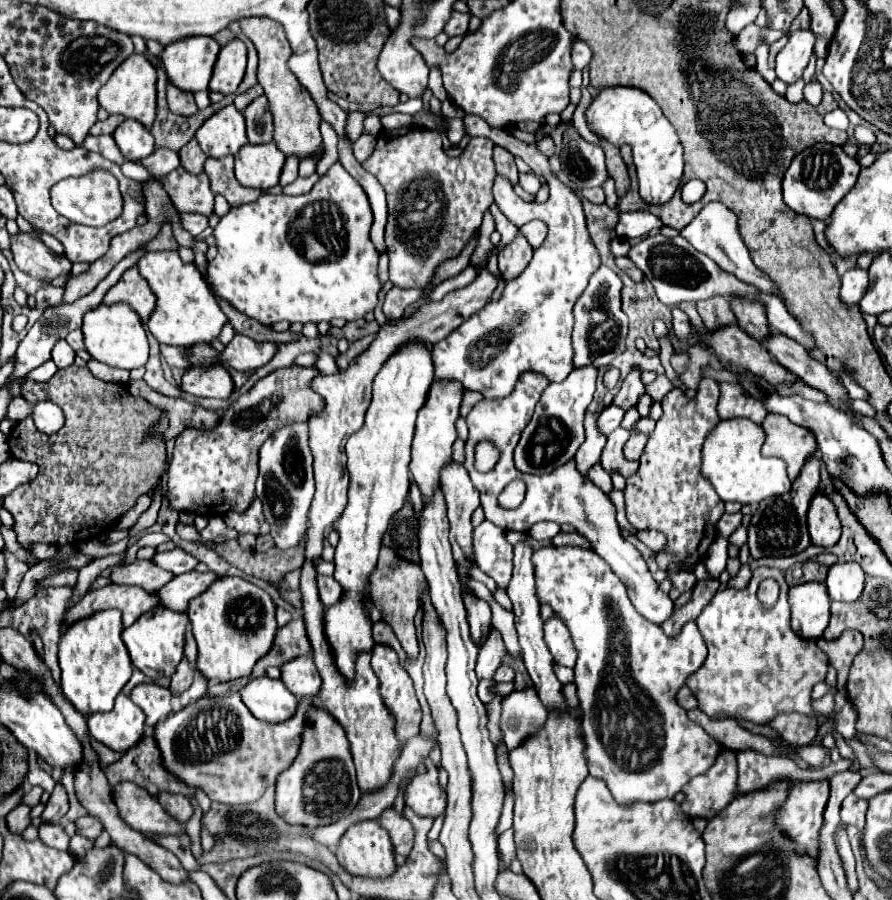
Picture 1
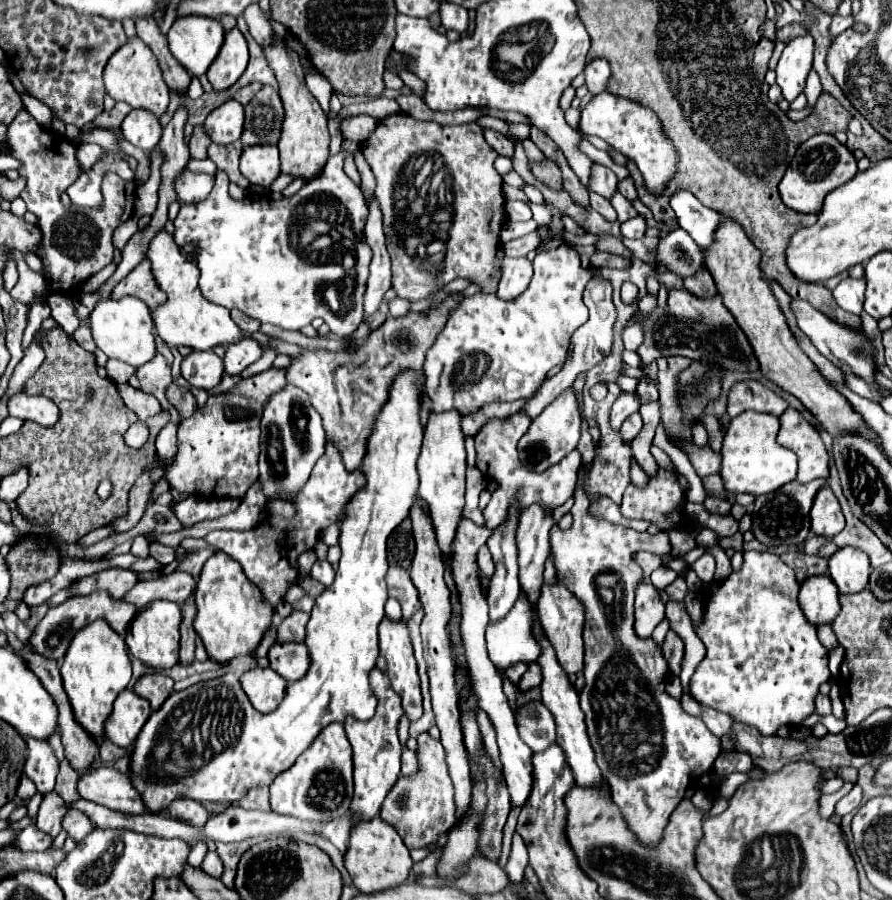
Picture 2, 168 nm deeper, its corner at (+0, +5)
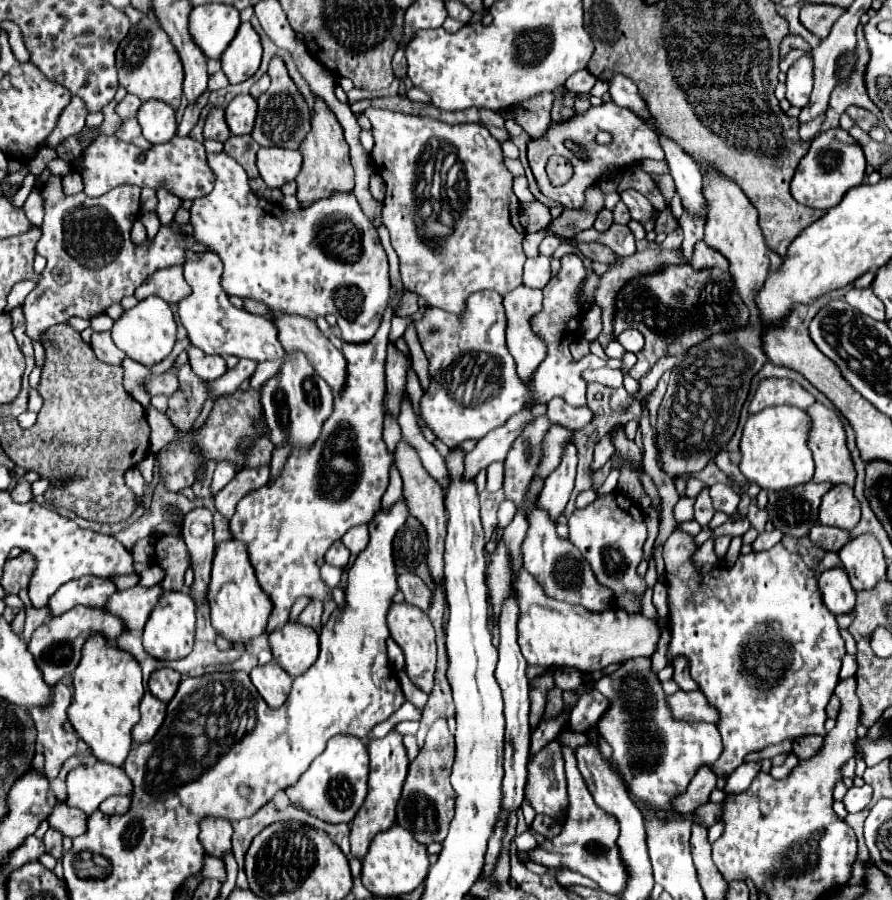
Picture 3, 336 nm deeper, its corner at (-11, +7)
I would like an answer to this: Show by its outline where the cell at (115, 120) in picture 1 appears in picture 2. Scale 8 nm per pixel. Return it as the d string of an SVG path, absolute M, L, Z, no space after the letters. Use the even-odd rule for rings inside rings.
M117 103L111 111L103 111L93 123L99 127L119 127L129 111L131 111L129 103Z

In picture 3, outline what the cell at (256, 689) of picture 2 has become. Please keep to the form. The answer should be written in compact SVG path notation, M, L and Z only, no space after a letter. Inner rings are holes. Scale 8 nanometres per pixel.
M276 663L254 667L250 671L250 679L270 707L280 707L286 701L292 687L292 677L284 673L284 669Z

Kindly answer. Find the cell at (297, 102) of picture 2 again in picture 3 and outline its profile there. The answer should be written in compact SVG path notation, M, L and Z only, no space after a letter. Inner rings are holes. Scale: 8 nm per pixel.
M316 97L314 103L314 113L310 119L310 131L300 143L300 153L302 153L302 169L296 177L298 183L298 201L302 207L310 205L312 201L318 201L322 197L328 197L332 191L352 191L354 187L354 171L350 165L348 157L348 145L344 141L342 127L338 125L338 119L334 113L330 113L328 105Z

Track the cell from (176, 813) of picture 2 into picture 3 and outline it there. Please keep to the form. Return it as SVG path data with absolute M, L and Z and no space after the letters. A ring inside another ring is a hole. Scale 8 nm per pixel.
M206 817L200 823L200 843L208 855L222 857L222 853L230 849L230 837L232 837L232 825L228 819Z

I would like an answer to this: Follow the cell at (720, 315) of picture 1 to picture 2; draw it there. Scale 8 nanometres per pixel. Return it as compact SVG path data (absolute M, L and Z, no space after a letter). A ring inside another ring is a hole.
M703 267L703 271L699 271L699 275L691 275L691 279L683 279L683 283L685 283L687 291L691 291L693 295L699 295L699 297L713 297L717 293L713 277L705 267Z

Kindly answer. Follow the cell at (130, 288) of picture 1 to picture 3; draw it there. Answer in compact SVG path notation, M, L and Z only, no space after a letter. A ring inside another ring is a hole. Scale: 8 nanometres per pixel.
M174 265L174 267L154 271L134 293L136 299L144 299L150 295L158 295L168 305L176 305L182 297L188 297L190 287L182 277L182 267Z

